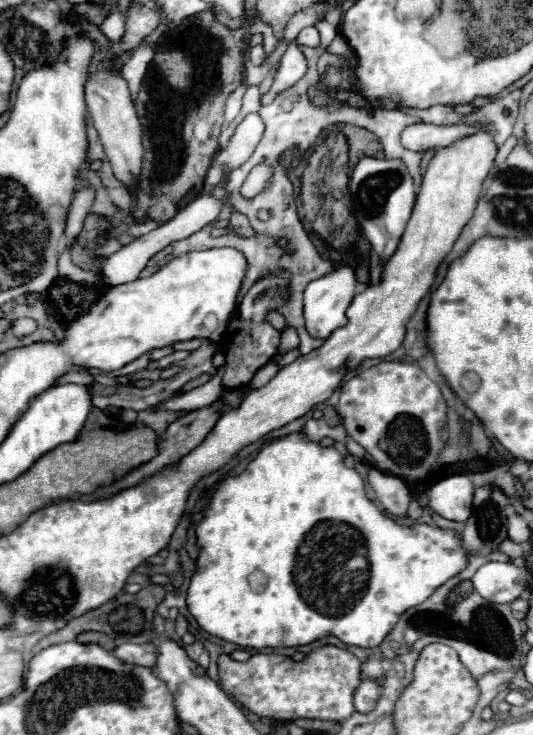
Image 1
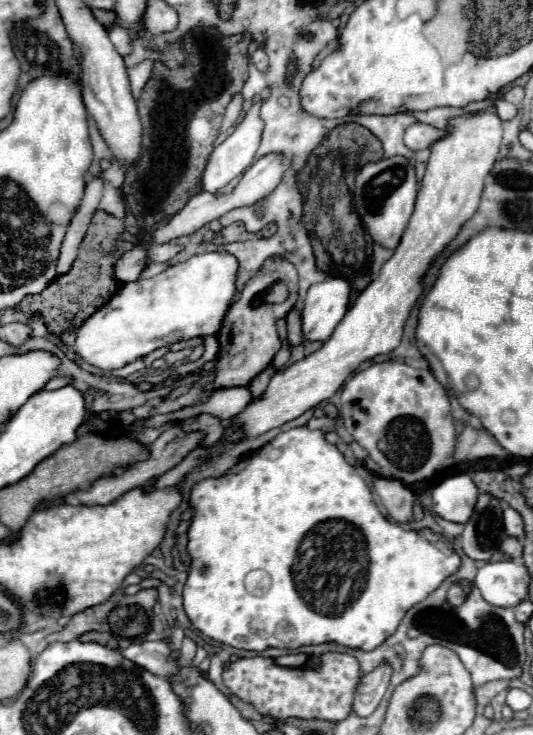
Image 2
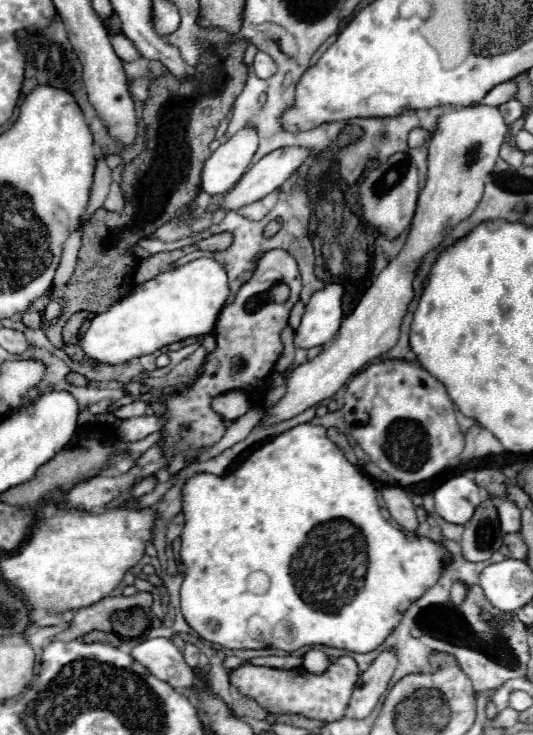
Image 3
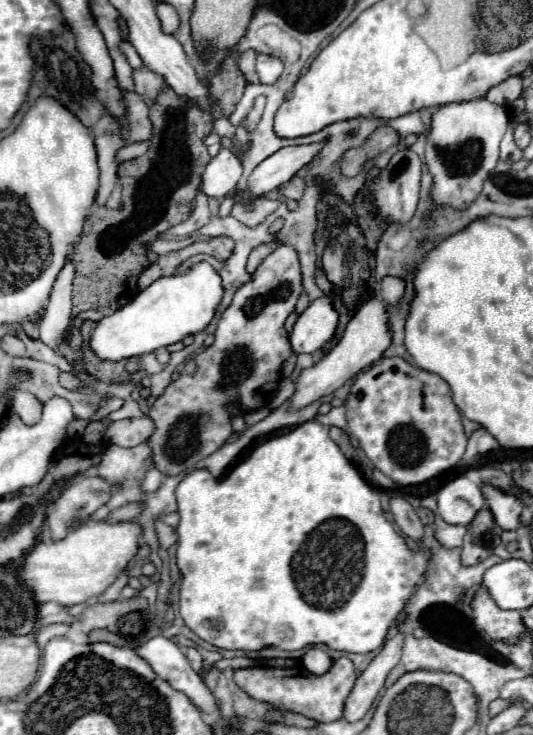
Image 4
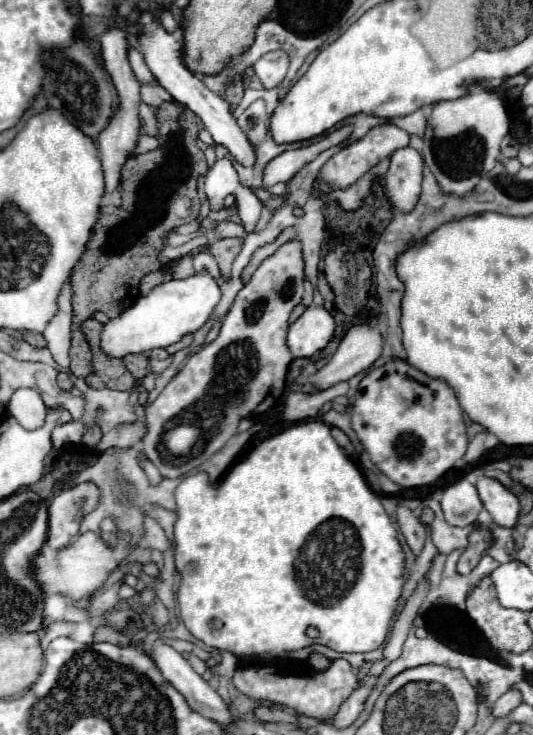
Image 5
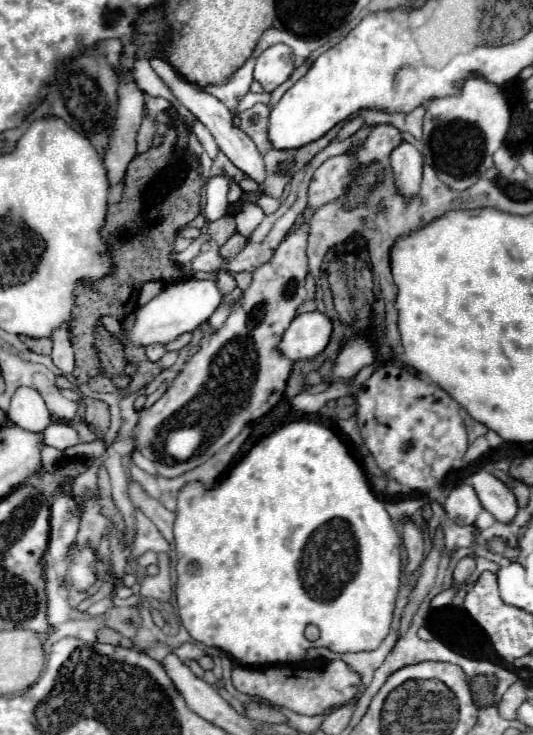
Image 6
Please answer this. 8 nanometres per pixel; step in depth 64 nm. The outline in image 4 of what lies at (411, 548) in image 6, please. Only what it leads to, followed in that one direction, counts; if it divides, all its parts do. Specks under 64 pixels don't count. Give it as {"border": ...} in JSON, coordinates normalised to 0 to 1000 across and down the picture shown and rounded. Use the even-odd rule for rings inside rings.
{"border":[[[735,678],[732,680],[732,694],[739,702],[739,710],[750,716],[750,721],[773,732],[777,737],[792,737],[795,729],[795,713],[788,710],[780,694],[758,680],[758,678]]]}

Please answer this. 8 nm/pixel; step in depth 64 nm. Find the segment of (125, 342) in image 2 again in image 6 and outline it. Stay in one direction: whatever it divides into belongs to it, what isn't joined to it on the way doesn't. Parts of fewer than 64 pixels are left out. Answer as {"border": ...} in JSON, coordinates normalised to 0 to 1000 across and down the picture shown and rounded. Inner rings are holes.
{"border":[[[353,378],[334,386],[311,386],[289,408],[281,408],[270,419],[259,419],[251,424],[255,441],[244,452],[233,452],[233,454],[255,471],[315,468],[315,465],[330,463],[338,454],[364,452],[379,438],[386,438],[409,419],[413,408],[417,408],[417,400],[402,381]]]}

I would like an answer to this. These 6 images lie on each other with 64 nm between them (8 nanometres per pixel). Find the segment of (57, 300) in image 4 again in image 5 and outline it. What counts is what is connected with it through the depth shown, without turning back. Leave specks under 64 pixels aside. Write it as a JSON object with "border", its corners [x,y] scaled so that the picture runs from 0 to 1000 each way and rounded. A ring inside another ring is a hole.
{"border":[[[124,384],[109,408],[113,422],[79,454],[90,465],[90,476],[98,479],[105,495],[116,501],[131,501],[131,435],[135,435],[131,405],[135,405],[135,395],[131,395],[131,384]]]}

